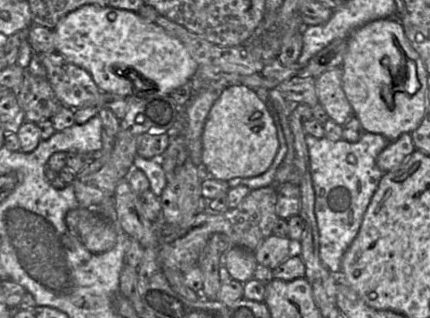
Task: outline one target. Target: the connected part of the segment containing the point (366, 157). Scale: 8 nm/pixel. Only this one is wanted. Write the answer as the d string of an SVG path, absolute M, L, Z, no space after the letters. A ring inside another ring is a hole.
M367 131L357 142L348 142L343 139L332 141L326 136L315 138L310 134L305 134L305 140L309 152L310 173L315 192L314 212L319 232L319 255L328 270L339 277L342 257L357 236L364 213L383 175L383 172L376 165L376 158L390 141L381 134Z

